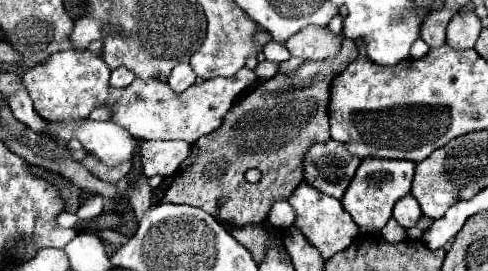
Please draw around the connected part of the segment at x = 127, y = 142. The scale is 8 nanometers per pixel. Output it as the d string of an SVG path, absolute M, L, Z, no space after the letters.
M78 118L72 122L46 122L46 130L60 140L80 140L82 146L96 154L104 164L118 166L130 160L136 150L134 138L114 122L96 122L90 118Z

